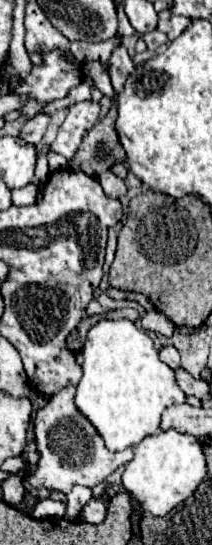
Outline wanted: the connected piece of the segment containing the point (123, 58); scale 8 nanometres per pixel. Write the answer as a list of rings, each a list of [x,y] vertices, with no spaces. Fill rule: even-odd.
[[[119,46],[119,48],[113,52],[113,56],[111,56],[109,62],[111,62],[111,72],[109,72],[109,76],[111,76],[113,90],[115,90],[115,94],[121,94],[121,88],[125,86],[127,76],[135,70],[135,64],[133,64],[131,56],[127,54],[127,48],[125,48],[125,46]]]

